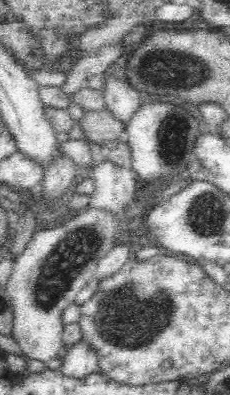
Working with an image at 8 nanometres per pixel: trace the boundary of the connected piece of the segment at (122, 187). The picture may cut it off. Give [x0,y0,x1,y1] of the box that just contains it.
[88,155,137,211]

